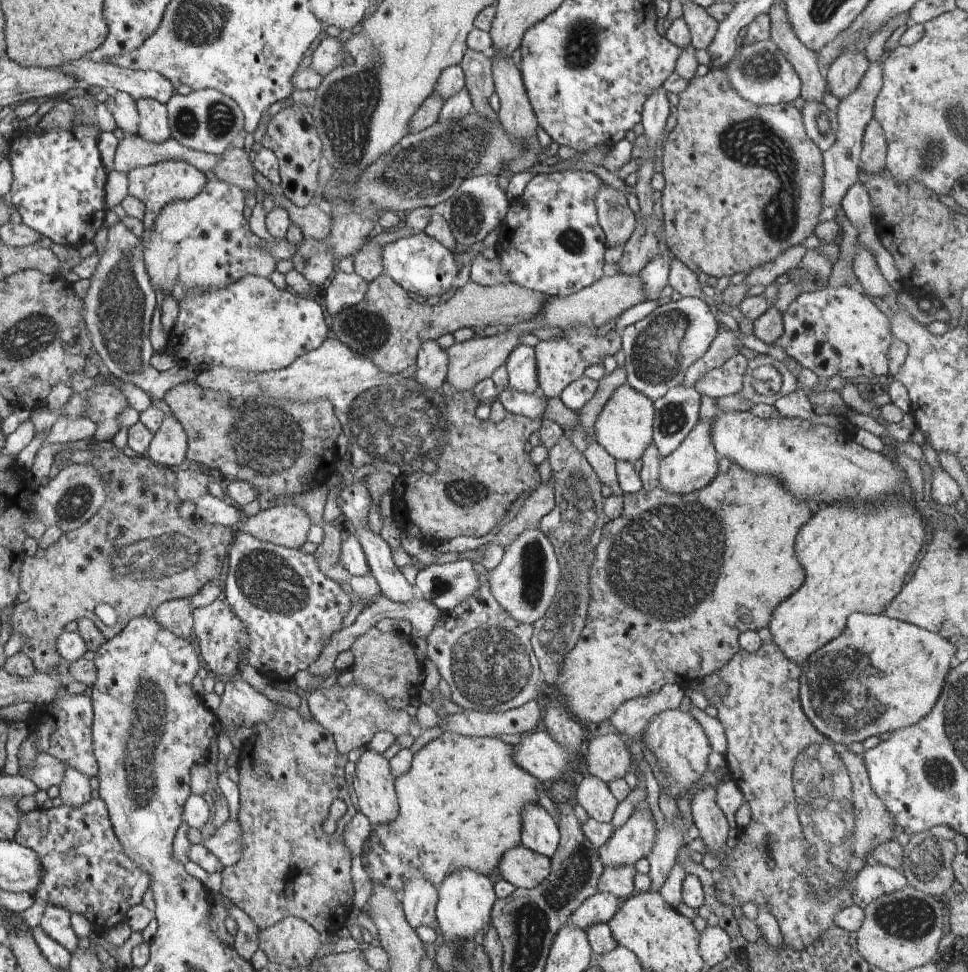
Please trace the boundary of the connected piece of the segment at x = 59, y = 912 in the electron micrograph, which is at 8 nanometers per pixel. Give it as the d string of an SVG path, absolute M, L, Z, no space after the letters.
M44 906L38 926L51 940L61 944L70 954L77 950L78 938L71 928L69 914L63 908Z

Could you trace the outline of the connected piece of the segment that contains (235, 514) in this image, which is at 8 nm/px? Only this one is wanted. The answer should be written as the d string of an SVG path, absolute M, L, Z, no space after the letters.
M208 493L203 494L194 503L194 508L194 517L213 525L231 526L234 528L242 518L239 509L231 502L228 500L223 501L221 498L214 498Z

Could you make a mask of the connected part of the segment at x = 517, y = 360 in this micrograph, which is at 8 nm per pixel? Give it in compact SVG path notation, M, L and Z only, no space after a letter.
M519 344L505 360L507 371L507 388L513 392L535 393L538 389L536 382L536 363L534 348Z

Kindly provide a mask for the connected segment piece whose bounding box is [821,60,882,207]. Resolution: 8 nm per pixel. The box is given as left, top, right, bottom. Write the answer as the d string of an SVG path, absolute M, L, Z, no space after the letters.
M881 61L871 62L867 64L865 74L859 78L859 84L855 86L855 90L851 90L851 94L843 96L843 100L839 100L836 108L837 133L833 145L822 152L822 190L821 190L821 207L837 206L842 202L847 190L858 182L859 174L859 154L861 153L861 140L863 130L867 122L872 120L873 102L875 96L879 94L881 87Z

